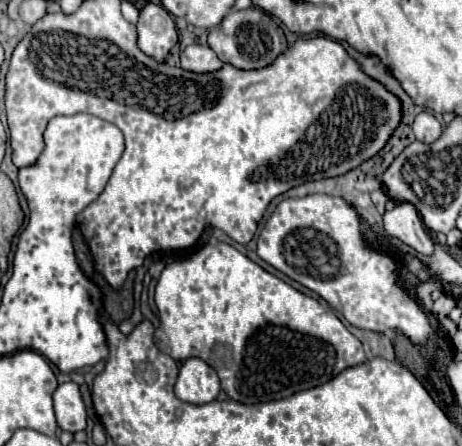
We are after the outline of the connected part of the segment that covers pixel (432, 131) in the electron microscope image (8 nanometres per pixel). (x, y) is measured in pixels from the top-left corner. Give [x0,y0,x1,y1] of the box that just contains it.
[413,113,443,143]

